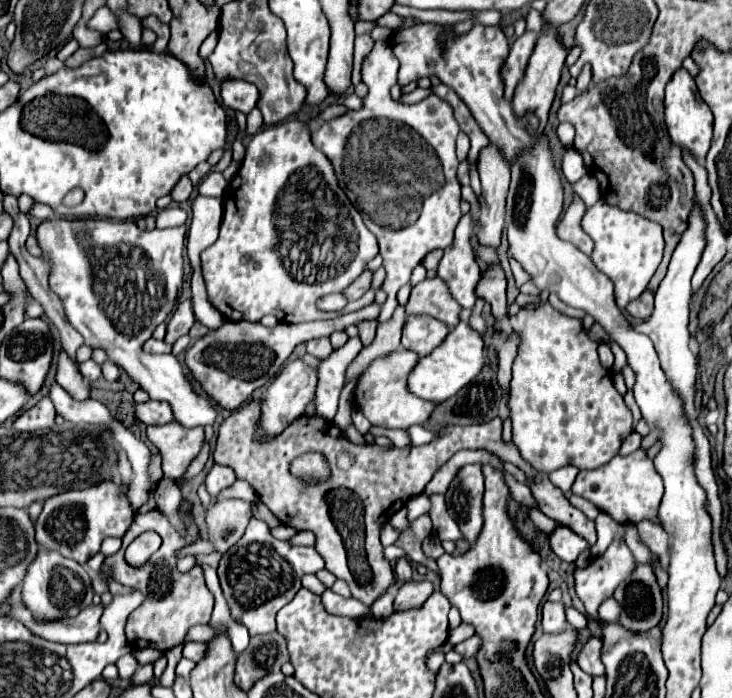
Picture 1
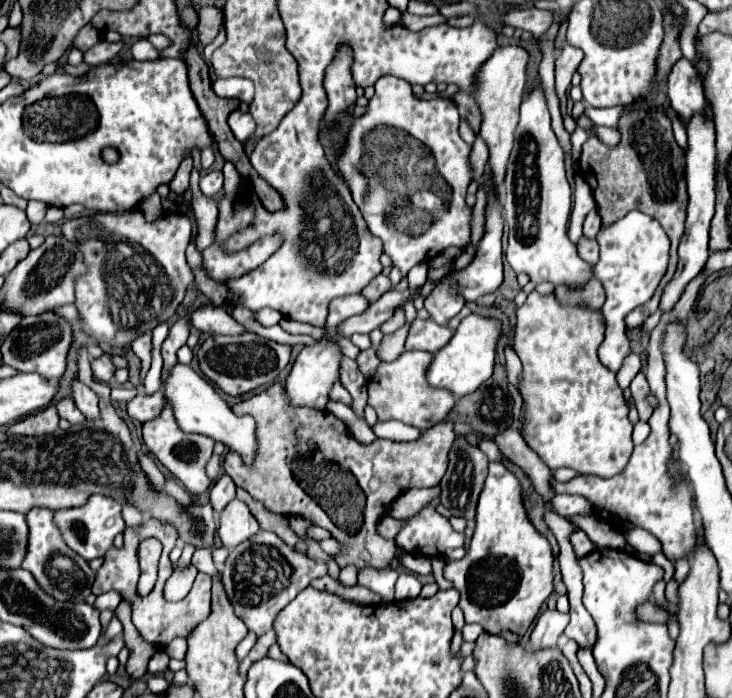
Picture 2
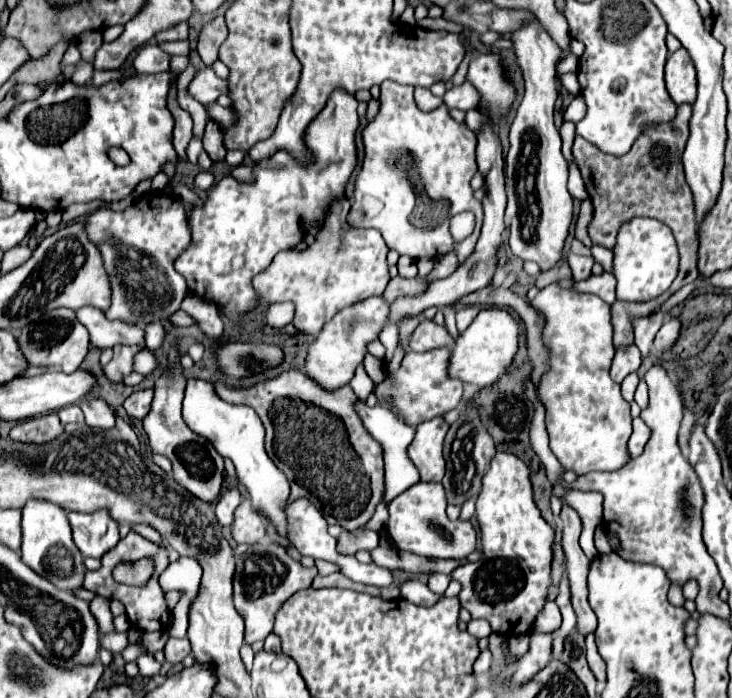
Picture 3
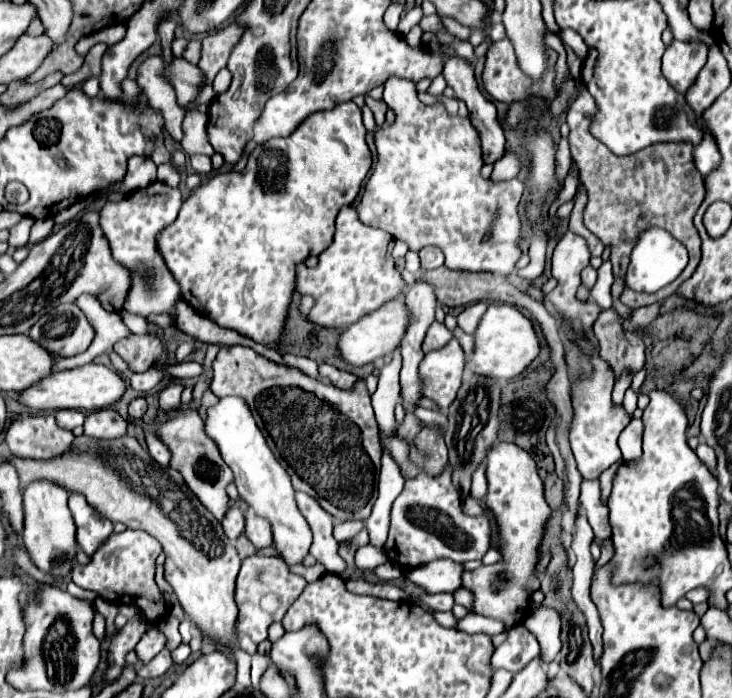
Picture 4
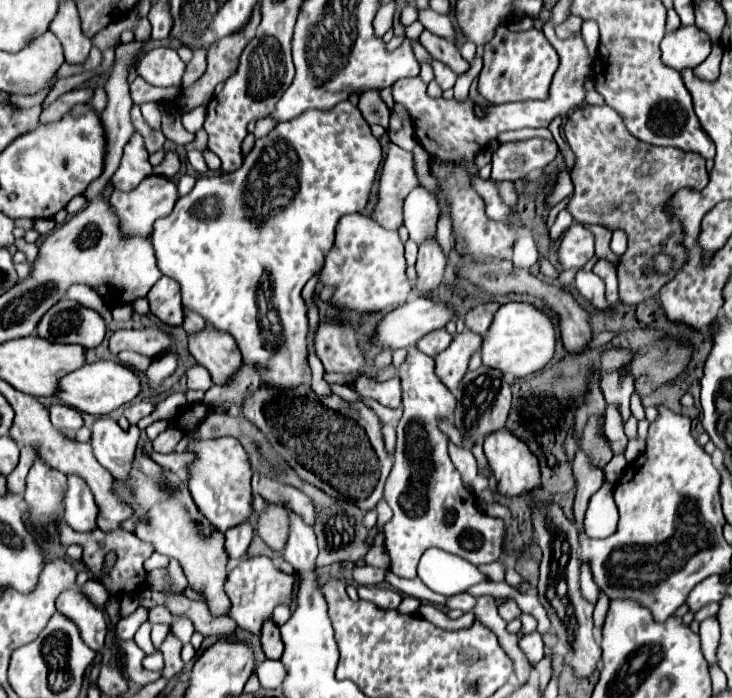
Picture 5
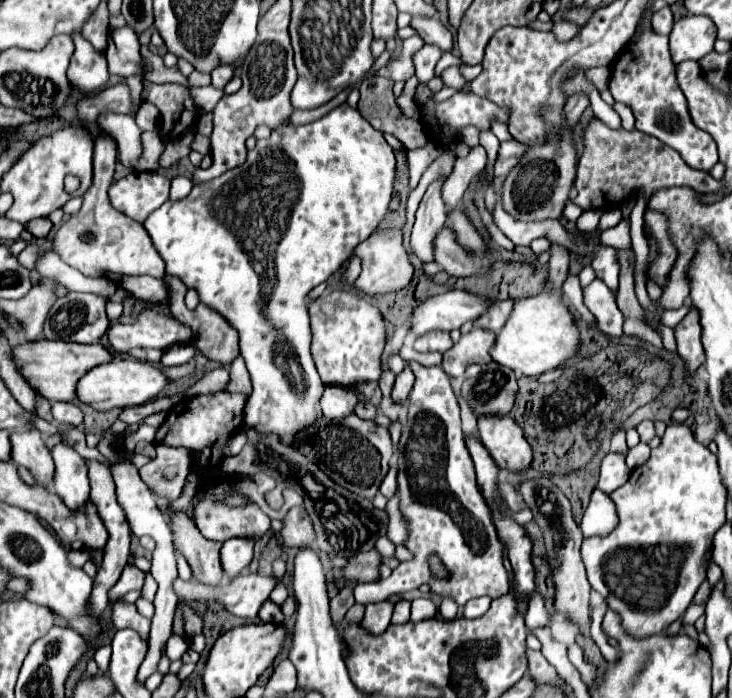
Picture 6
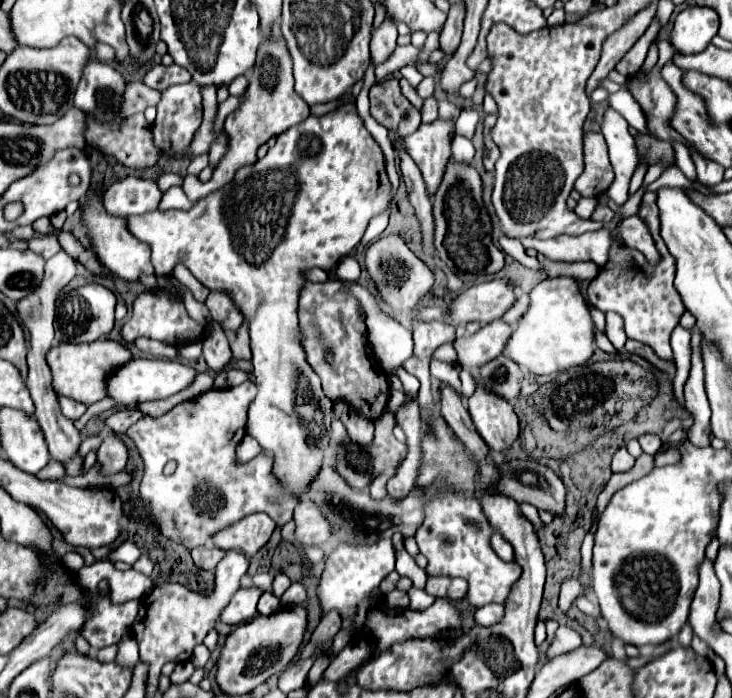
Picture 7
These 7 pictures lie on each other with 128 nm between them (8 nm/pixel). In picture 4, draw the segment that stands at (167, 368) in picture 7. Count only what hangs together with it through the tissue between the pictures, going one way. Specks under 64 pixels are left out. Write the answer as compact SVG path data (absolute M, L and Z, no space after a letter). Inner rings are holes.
M86 364L80 368L72 368L72 370L62 370L62 372L54 372L52 376L44 378L44 382L34 384L32 388L20 392L20 400L30 406L32 410L60 410L60 408L76 408L76 410L86 410L86 412L94 412L100 408L110 408L114 406L118 400L122 400L126 392L126 382L124 378L110 370L104 364Z

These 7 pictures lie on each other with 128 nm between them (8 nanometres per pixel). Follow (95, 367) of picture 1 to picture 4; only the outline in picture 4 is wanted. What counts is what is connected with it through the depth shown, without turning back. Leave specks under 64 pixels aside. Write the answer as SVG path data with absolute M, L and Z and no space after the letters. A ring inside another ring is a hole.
M130 334L114 344L114 352L118 352L134 372L144 372L160 360L164 344L156 334Z

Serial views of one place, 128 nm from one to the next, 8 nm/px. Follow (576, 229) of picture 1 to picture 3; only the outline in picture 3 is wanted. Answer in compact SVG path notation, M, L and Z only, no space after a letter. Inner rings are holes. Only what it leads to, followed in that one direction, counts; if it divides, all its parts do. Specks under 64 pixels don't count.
M568 254L568 264L572 268L572 278L576 282L586 280L592 276L592 266L594 266L594 258L586 258L586 256L576 256L576 254Z

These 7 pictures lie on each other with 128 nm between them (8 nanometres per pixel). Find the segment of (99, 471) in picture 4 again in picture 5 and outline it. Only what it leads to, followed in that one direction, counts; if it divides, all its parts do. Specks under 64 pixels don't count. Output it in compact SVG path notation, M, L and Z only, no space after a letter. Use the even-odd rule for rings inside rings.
M136 456L134 468L130 472L130 482L114 482L120 498L134 508L134 514L146 514L150 524L140 524L136 528L136 536L154 546L154 552L176 558L194 590L202 592L208 600L208 608L212 614L222 616L228 612L228 596L224 594L224 576L228 556L224 552L224 534L212 532L204 516L200 516L186 482L178 478L178 474L162 470L156 462L146 456Z

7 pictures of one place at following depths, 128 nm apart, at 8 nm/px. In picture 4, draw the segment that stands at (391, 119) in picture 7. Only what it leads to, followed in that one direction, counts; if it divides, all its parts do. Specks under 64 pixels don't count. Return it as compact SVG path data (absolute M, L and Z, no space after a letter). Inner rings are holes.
M366 96L366 106L372 110L372 114L376 118L376 124L382 126L384 124L384 114L386 114L386 104L384 102L378 102L378 100L370 98L370 96Z

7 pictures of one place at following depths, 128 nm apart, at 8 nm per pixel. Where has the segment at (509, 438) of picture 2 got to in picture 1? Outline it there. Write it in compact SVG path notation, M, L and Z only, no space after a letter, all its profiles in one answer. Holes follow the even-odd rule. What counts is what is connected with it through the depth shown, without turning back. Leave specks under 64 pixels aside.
M248 402L246 406L232 412L220 426L218 442L214 450L214 462L228 466L236 472L236 478L250 482L250 486L256 490L258 498L274 510L284 510L286 516L282 518L284 524L296 528L296 530L312 530L316 534L316 550L324 558L326 568L334 576L348 576L352 598L364 602L370 606L380 592L388 590L394 582L394 572L390 562L384 558L384 546L380 544L378 530L382 524L390 520L394 512L398 512L408 498L418 496L426 484L432 480L432 476L438 472L442 464L446 464L458 450L488 450L496 454L504 462L512 462L518 466L530 480L530 490L536 500L536 506L540 512L544 512L548 518L560 522L566 528L572 528L576 534L584 536L588 544L592 546L596 542L596 528L594 522L588 520L580 510L576 510L562 494L560 488L556 488L546 472L540 472L528 464L514 444L502 440L502 420L490 420L488 424L476 424L476 426L446 426L436 432L434 440L424 446L378 446L372 444L372 448L362 448L352 444L348 438L342 438L342 432L336 424L330 424L316 416L298 416L284 432L278 436L272 436L268 440L254 438L254 428L260 428L260 404L262 402ZM306 452L320 452L324 454L330 478L326 482L308 484L290 474L290 462ZM350 498L356 498L356 504L362 506L364 512L364 532L366 532L366 554L368 564L372 570L372 576L366 576L370 582L360 582L348 568L348 556L346 548L342 544L342 536L336 528L336 516L338 512L346 512L346 506Z

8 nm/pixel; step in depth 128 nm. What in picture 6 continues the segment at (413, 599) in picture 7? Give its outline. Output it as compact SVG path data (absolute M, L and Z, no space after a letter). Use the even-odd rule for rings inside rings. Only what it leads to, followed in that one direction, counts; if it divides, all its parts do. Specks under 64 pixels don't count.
M416 598L412 600L412 622L420 622L424 618L434 618L438 614L438 608L430 598Z

